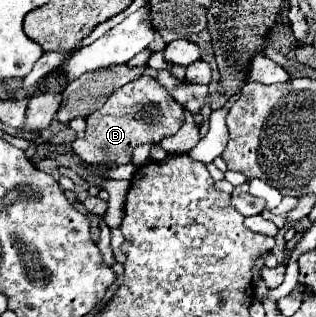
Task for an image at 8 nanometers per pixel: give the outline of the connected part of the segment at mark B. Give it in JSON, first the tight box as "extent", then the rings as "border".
{"extent":[73,76,183,166],"border":[[[141,76],[109,96],[109,100],[87,118],[85,138],[73,142],[73,150],[85,162],[105,162],[113,166],[129,164],[131,150],[139,144],[157,144],[183,126],[183,106],[151,76]]]}

